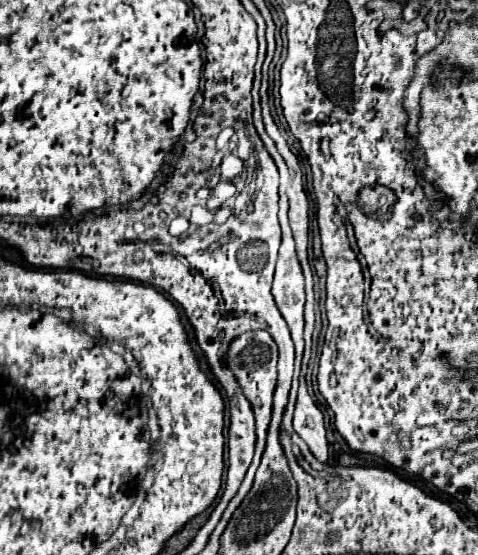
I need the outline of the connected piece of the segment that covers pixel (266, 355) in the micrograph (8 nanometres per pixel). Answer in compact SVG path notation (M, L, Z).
M264 330L240 334L238 338L234 338L230 342L228 352L226 352L226 364L232 370L240 390L244 392L248 402L252 404L252 410L254 410L254 416L256 416L256 452L254 452L254 458L252 458L252 464L250 464L250 468L248 468L244 480L242 480L242 486L252 486L254 472L258 468L260 454L262 454L264 444L266 444L266 430L268 430L270 412L272 412L272 394L274 394L274 386L276 386L276 358L278 358L278 352L276 352L274 340Z

